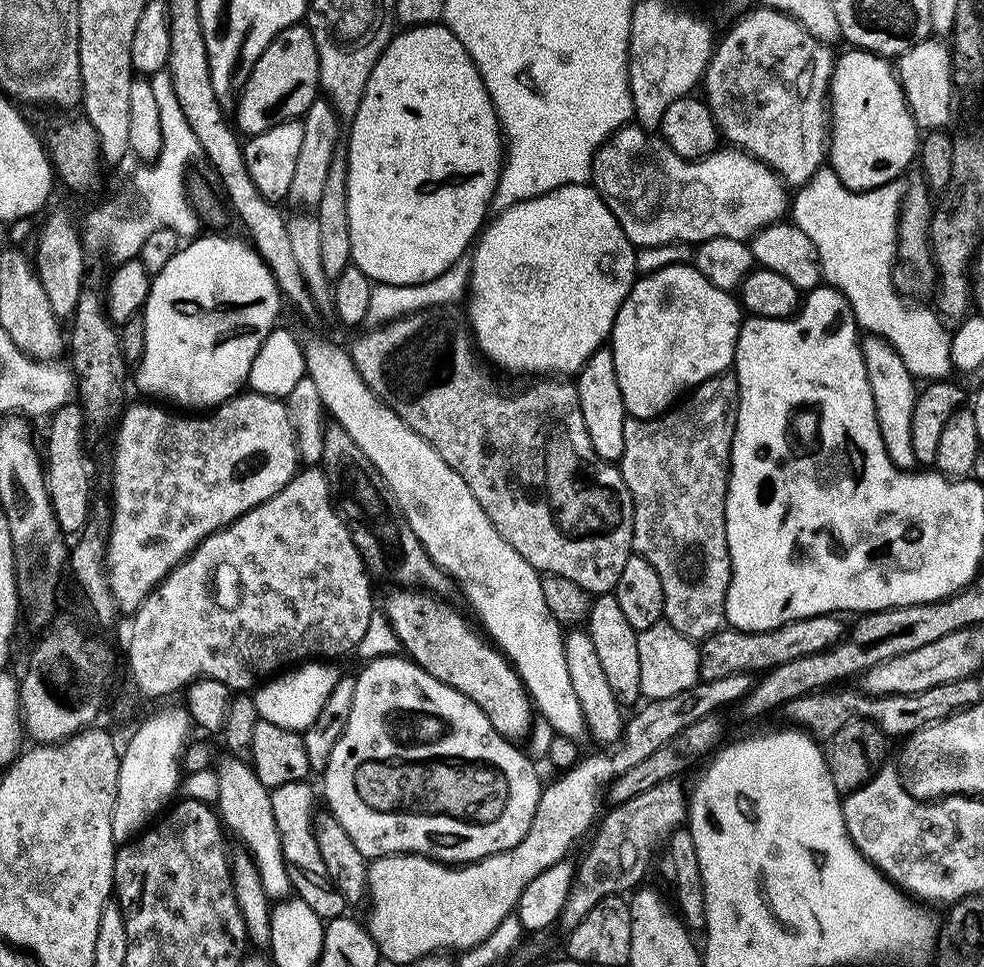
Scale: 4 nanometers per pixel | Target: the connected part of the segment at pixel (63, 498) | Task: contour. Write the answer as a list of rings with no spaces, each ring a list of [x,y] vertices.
[[[66,403],[51,415],[49,422],[46,454],[44,453],[49,504],[55,514],[57,529],[63,535],[66,533],[76,536],[87,527],[90,520],[90,482],[83,450],[84,444],[86,445],[84,410],[79,403]]]

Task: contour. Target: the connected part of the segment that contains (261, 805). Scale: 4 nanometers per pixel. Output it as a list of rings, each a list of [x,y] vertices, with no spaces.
[[[227,759],[220,765],[217,763],[214,768],[220,780],[215,807],[225,829],[231,835],[233,832],[240,839],[239,843],[251,854],[266,894],[273,901],[279,902],[289,895],[290,885],[282,858],[282,842],[278,838],[278,826],[274,826],[274,810],[270,810],[271,791],[258,778],[249,761]]]

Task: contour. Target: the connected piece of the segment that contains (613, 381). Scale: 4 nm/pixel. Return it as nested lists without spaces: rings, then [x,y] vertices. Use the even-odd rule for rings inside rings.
[[[601,346],[594,354],[590,354],[587,362],[580,367],[574,383],[582,419],[595,453],[600,460],[619,462],[622,458],[626,413],[622,402],[622,390],[618,390],[618,374],[614,370],[614,354],[611,347]]]

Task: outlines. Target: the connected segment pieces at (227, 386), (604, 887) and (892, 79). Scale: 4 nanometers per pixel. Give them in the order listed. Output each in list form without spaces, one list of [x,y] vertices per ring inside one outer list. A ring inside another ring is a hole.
[[[144,297],[144,353],[140,356],[136,384],[144,392],[157,392],[176,404],[189,404],[192,407],[189,409],[211,410],[237,395],[247,385],[250,366],[256,357],[253,352],[248,352],[248,348],[260,348],[268,336],[248,336],[244,328],[240,328],[240,332],[236,332],[236,328],[220,328],[220,312],[208,312],[208,320],[196,320],[196,312],[188,312],[192,320],[184,320],[184,308],[180,308],[180,304],[184,304],[184,300]]]
[[[676,782],[659,784],[626,802],[609,807],[609,812],[607,809],[603,813],[591,837],[592,845],[585,850],[580,865],[577,863],[574,868],[572,885],[559,918],[565,929],[576,928],[578,922],[582,922],[582,918],[586,918],[586,914],[590,914],[598,902],[602,902],[602,898],[631,893],[643,881],[640,879],[652,864],[652,847],[660,839],[665,839],[664,820],[668,826],[675,825],[679,821],[676,819],[679,816],[681,819],[685,811],[686,792],[678,785]]]
[[[855,46],[847,50],[849,52],[836,56],[836,66],[832,69],[830,139],[826,160],[851,192],[869,192],[872,188],[899,181],[900,175],[911,164],[913,167],[918,156],[918,129],[900,88],[895,67],[885,57],[877,56],[874,52],[866,52]]]

